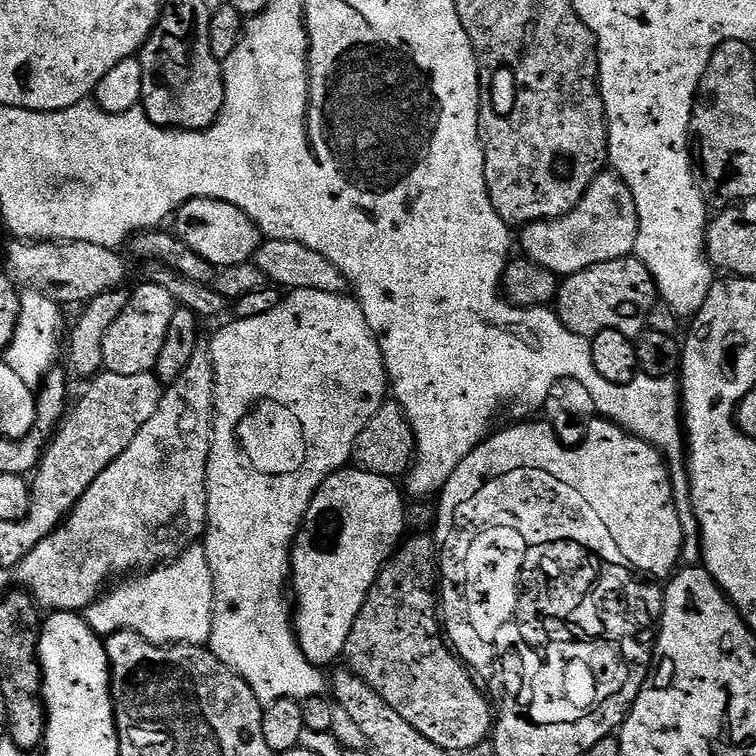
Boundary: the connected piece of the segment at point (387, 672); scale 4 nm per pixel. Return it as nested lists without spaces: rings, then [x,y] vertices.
[[[409,535],[380,571],[358,618],[354,618],[343,659],[418,734],[426,734],[434,746],[442,746],[450,754],[466,754],[489,739],[494,708],[442,635],[436,582],[438,544],[430,537]]]

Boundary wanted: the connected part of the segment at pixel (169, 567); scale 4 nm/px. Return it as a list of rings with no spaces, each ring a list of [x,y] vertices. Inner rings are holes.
[[[203,547],[188,548],[177,560],[121,579],[112,587],[86,609],[88,624],[101,638],[110,637],[115,632],[136,632],[155,644],[207,645],[214,622],[216,591]]]

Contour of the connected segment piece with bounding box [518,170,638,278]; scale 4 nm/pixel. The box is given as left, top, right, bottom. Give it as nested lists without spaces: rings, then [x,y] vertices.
[[[605,170],[592,179],[592,185],[588,187],[574,210],[559,216],[557,220],[539,220],[533,224],[525,224],[521,232],[524,232],[518,236],[518,248],[524,251],[521,253],[534,263],[555,272],[557,277],[563,278],[572,276],[578,270],[586,270],[598,262],[610,262],[614,258],[633,255],[638,238],[638,210],[624,181],[615,172]]]

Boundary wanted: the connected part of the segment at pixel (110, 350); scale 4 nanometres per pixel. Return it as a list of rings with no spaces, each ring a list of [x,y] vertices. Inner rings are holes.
[[[155,282],[144,284],[128,297],[126,310],[118,314],[118,322],[110,326],[104,343],[104,367],[114,374],[142,374],[152,372],[158,362],[158,354],[166,342],[166,330],[178,304],[170,290],[162,290]]]

